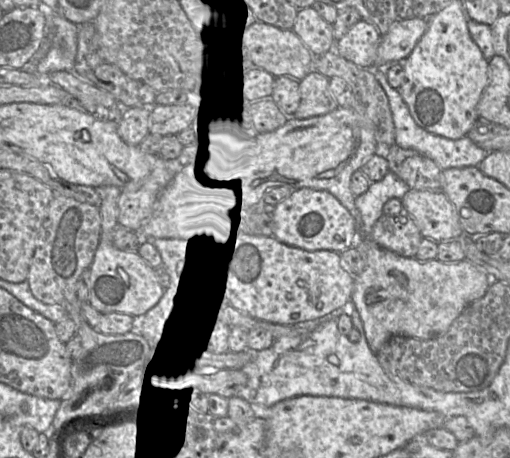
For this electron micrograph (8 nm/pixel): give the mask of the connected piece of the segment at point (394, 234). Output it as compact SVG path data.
M402 210L396 216L383 214L375 223L371 238L381 247L396 254L404 257L415 257L424 237L411 215Z

